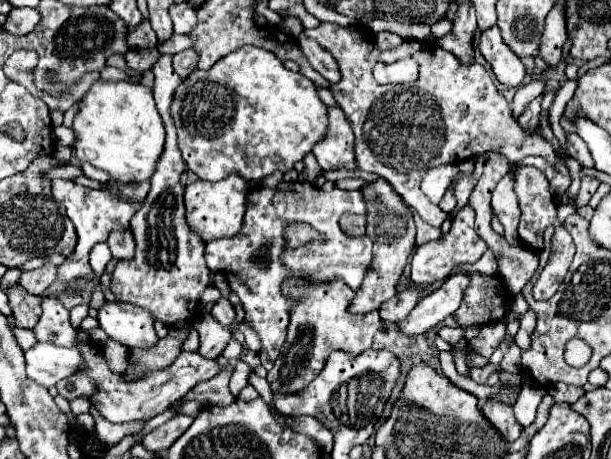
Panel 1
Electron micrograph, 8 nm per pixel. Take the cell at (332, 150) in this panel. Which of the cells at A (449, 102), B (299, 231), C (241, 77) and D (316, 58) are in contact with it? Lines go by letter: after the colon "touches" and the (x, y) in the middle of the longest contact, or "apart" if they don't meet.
A: touches (353, 134)
B: apart
C: touches (327, 130)
D: apart

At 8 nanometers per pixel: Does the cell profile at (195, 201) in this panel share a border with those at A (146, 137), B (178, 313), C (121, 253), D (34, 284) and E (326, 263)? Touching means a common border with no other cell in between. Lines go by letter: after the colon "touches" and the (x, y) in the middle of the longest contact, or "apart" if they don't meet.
A: apart
B: touches (185, 219)
C: apart
D: apart
E: touches (241, 223)

